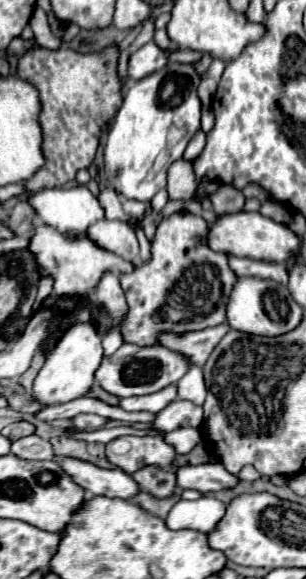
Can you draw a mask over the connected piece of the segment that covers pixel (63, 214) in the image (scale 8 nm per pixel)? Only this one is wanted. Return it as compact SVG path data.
M79 185L79 187L73 187L73 189L57 189L57 187L43 189L37 195L31 195L29 203L35 207L39 223L51 225L61 233L65 233L65 231L87 233L87 227L103 217L103 209L101 209L97 197L93 197L91 191L85 185Z

